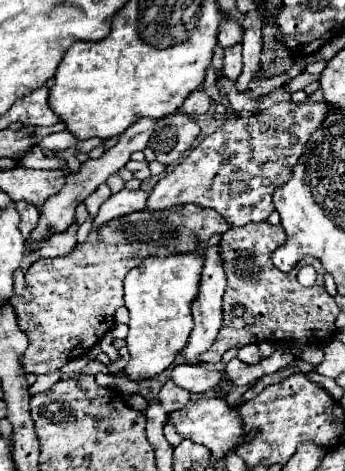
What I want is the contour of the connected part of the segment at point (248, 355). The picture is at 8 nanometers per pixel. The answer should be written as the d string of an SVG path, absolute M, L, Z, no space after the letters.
M253 345L253 347L243 347L243 351L239 351L239 355L237 355L237 359L241 359L243 363L259 363L259 347L257 345Z

